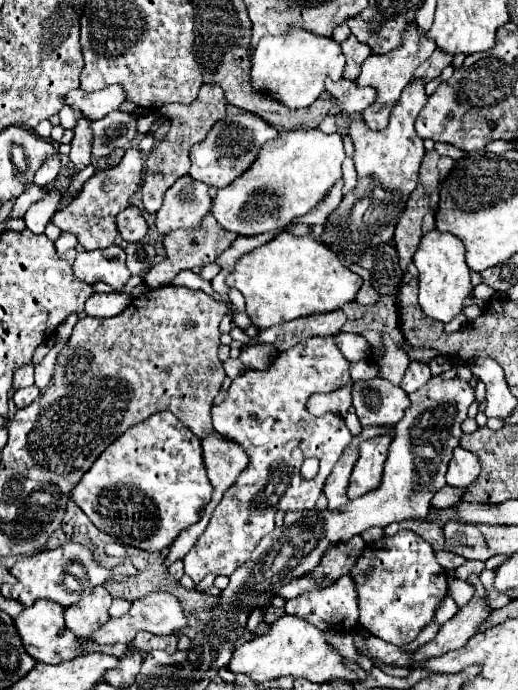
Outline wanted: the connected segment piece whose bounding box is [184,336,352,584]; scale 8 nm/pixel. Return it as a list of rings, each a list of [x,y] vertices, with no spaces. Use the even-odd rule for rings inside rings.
[[[312,336],[304,342],[298,342],[290,350],[284,350],[278,354],[276,362],[268,366],[268,370],[246,370],[238,378],[232,380],[232,386],[228,388],[228,396],[222,404],[214,406],[212,420],[214,430],[222,436],[242,444],[246,450],[250,462],[246,470],[238,476],[238,480],[224,492],[222,502],[214,508],[212,518],[204,534],[198,538],[194,548],[184,556],[184,572],[198,584],[206,574],[216,576],[232,576],[232,572],[242,566],[246,560],[250,560],[250,554],[254,552],[256,544],[274,530],[274,516],[276,512],[294,512],[294,510],[312,510],[316,506],[318,496],[322,494],[322,486],[326,476],[332,472],[336,462],[340,460],[342,450],[352,440],[350,430],[346,428],[342,416],[338,414],[324,414],[320,418],[312,416],[306,410],[306,400],[312,394],[320,392],[334,392],[342,388],[344,384],[352,382],[350,378],[350,362],[342,356],[338,346],[334,344],[332,336]],[[316,456],[320,460],[320,472],[314,480],[302,480],[300,478],[300,466],[306,458]]]

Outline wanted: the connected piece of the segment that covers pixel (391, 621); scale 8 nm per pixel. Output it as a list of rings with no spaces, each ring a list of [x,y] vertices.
[[[400,530],[394,536],[386,536],[382,542],[368,544],[362,552],[362,556],[356,560],[356,564],[350,570],[350,576],[354,578],[356,592],[358,592],[358,606],[360,606],[360,624],[374,636],[392,642],[396,646],[406,646],[412,642],[418,632],[434,618],[434,612],[438,604],[448,594],[448,576],[446,570],[438,564],[434,548],[420,538],[412,530]]]

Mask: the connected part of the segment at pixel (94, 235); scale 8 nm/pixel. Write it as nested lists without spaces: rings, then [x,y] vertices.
[[[128,148],[128,152],[124,154],[124,158],[120,160],[118,166],[110,168],[110,170],[100,170],[96,172],[80,190],[80,194],[62,210],[58,210],[52,216],[52,224],[56,224],[58,228],[72,232],[78,242],[88,250],[98,250],[98,248],[106,248],[112,246],[116,242],[118,236],[118,228],[116,228],[116,216],[128,206],[128,198],[136,192],[140,180],[142,180],[142,154],[136,148]]]

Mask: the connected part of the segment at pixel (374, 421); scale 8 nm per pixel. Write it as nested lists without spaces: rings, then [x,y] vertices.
[[[382,378],[352,384],[352,404],[362,426],[394,428],[410,406],[408,394]]]

